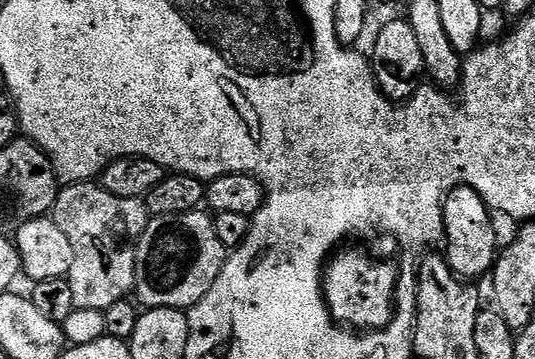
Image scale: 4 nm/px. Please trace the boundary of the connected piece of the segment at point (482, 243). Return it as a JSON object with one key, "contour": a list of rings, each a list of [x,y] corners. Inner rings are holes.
{"contour":[[[456,186],[444,201],[444,242],[448,251],[448,266],[461,279],[476,280],[489,273],[496,263],[498,245],[496,246],[496,226],[492,223],[493,211],[489,210],[484,197],[469,186]]]}

